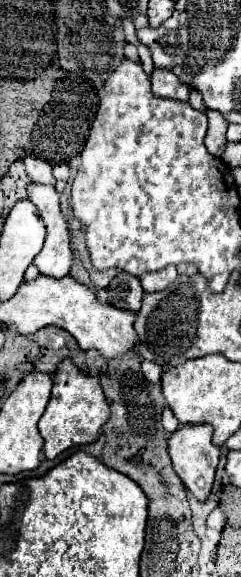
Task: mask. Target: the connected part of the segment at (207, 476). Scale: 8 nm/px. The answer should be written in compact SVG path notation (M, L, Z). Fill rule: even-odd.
M186 425L178 429L170 439L168 439L168 453L172 459L172 467L176 475L182 479L186 489L198 499L204 501L208 499L214 483L214 473L220 461L220 447L212 443L212 427L208 425Z

